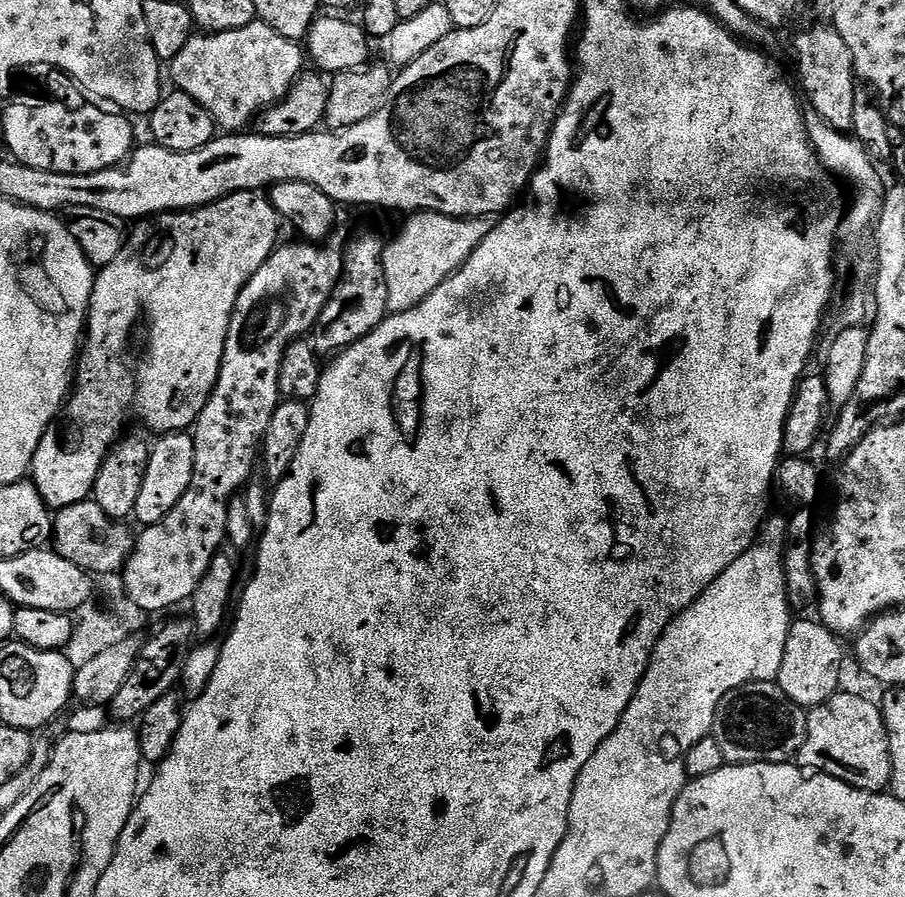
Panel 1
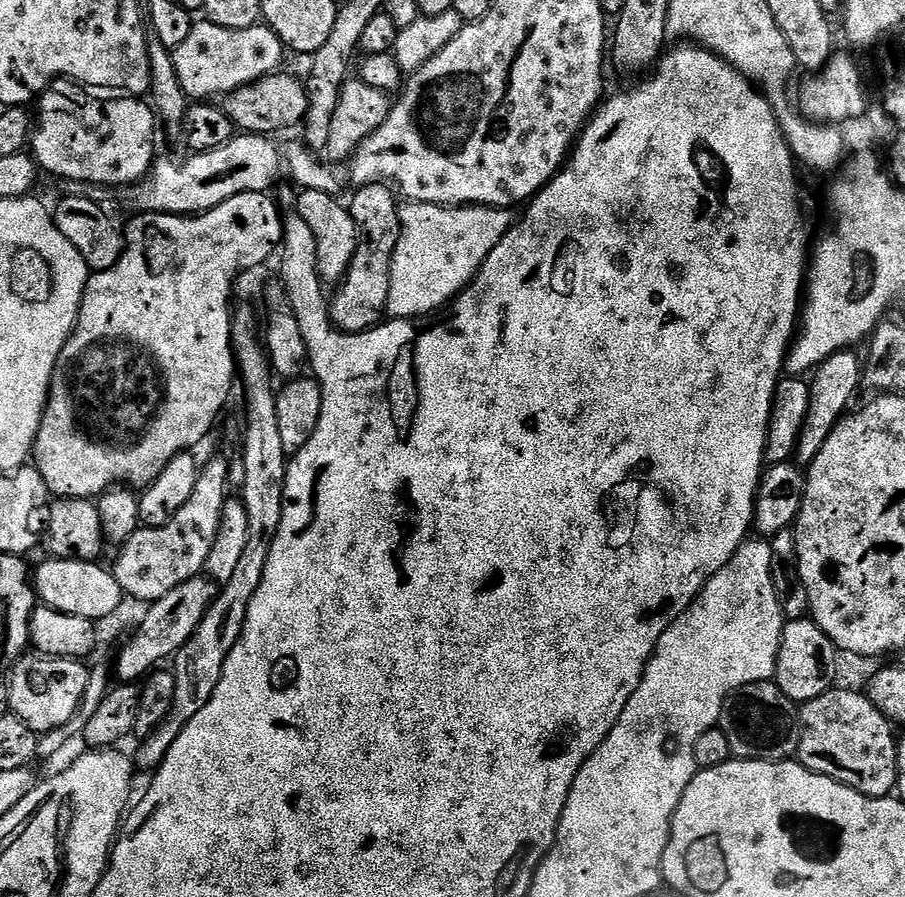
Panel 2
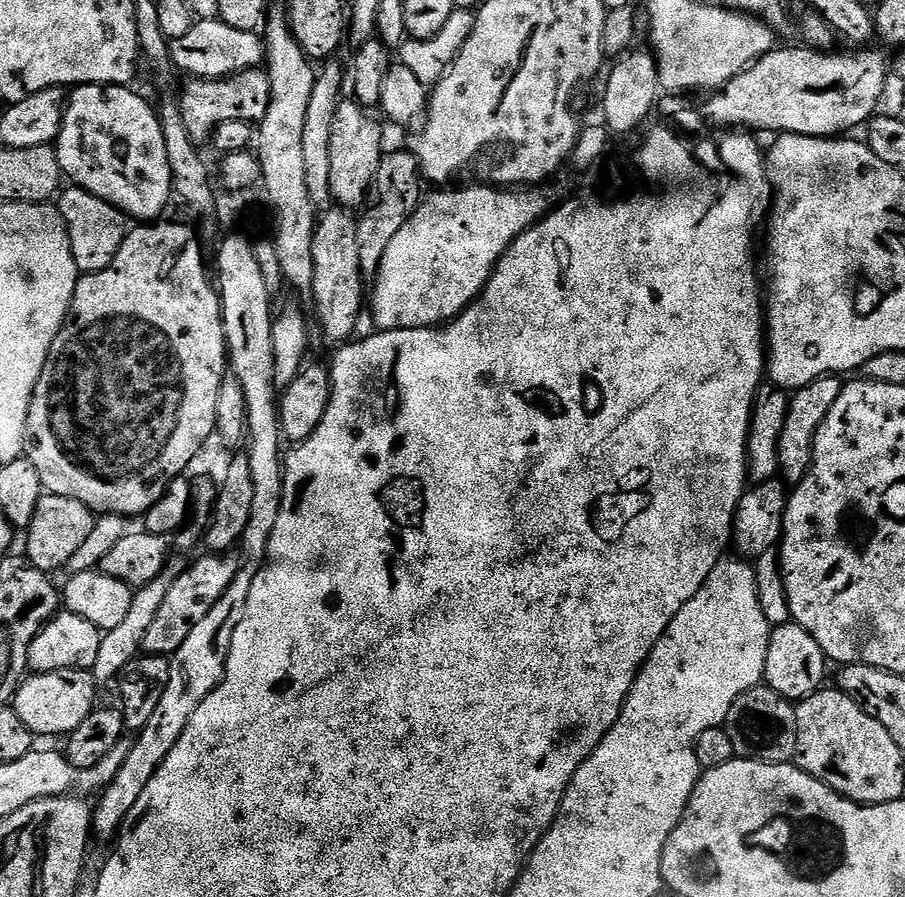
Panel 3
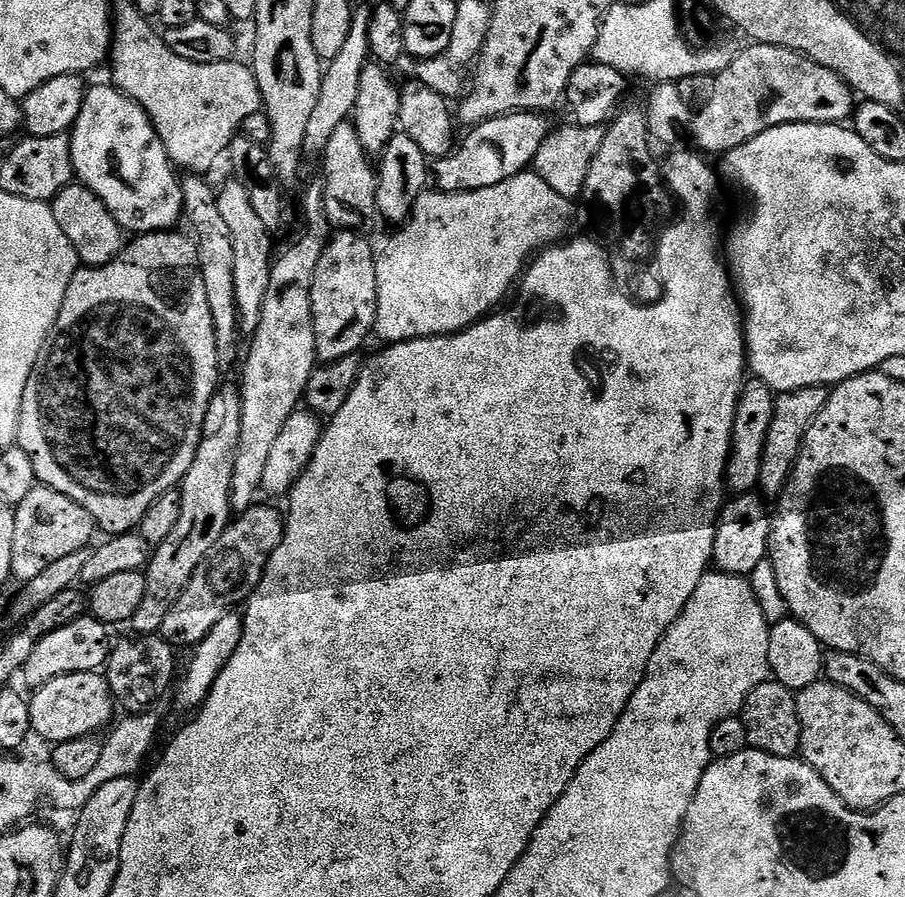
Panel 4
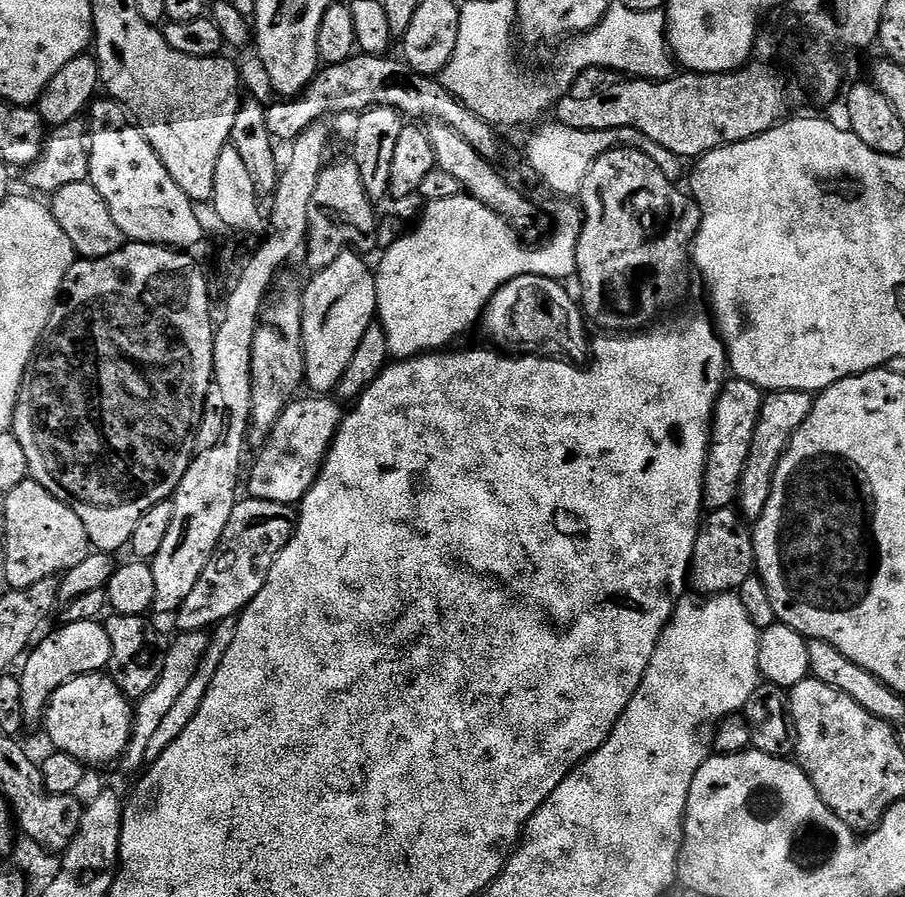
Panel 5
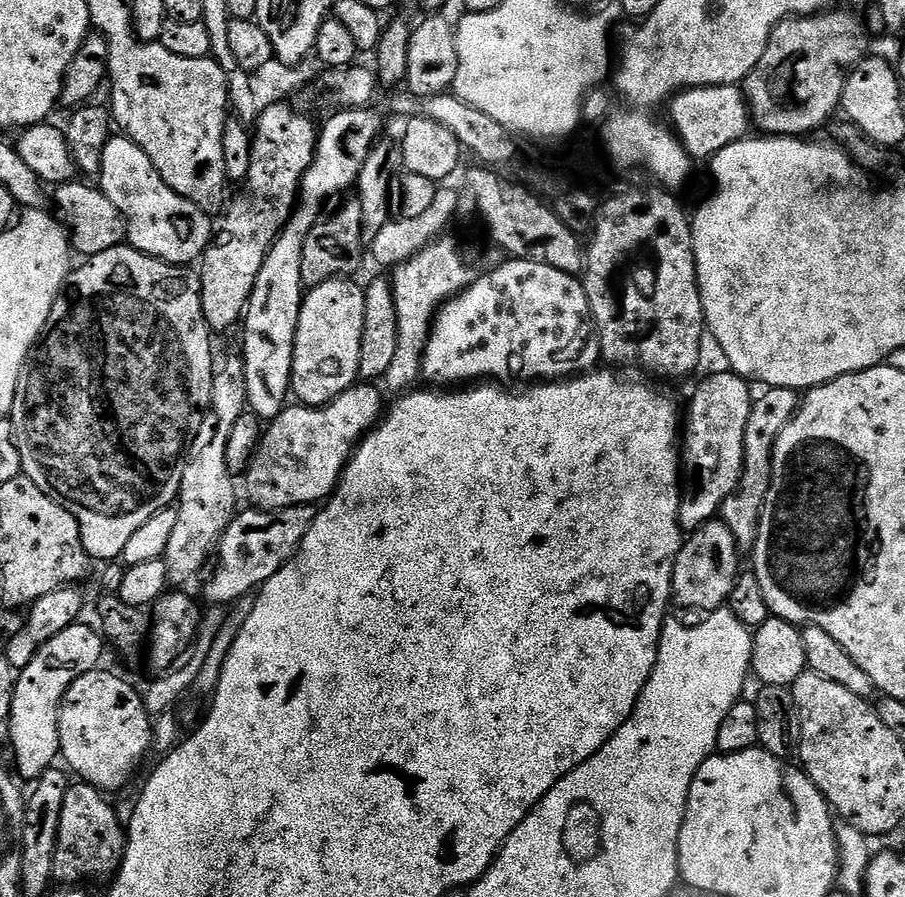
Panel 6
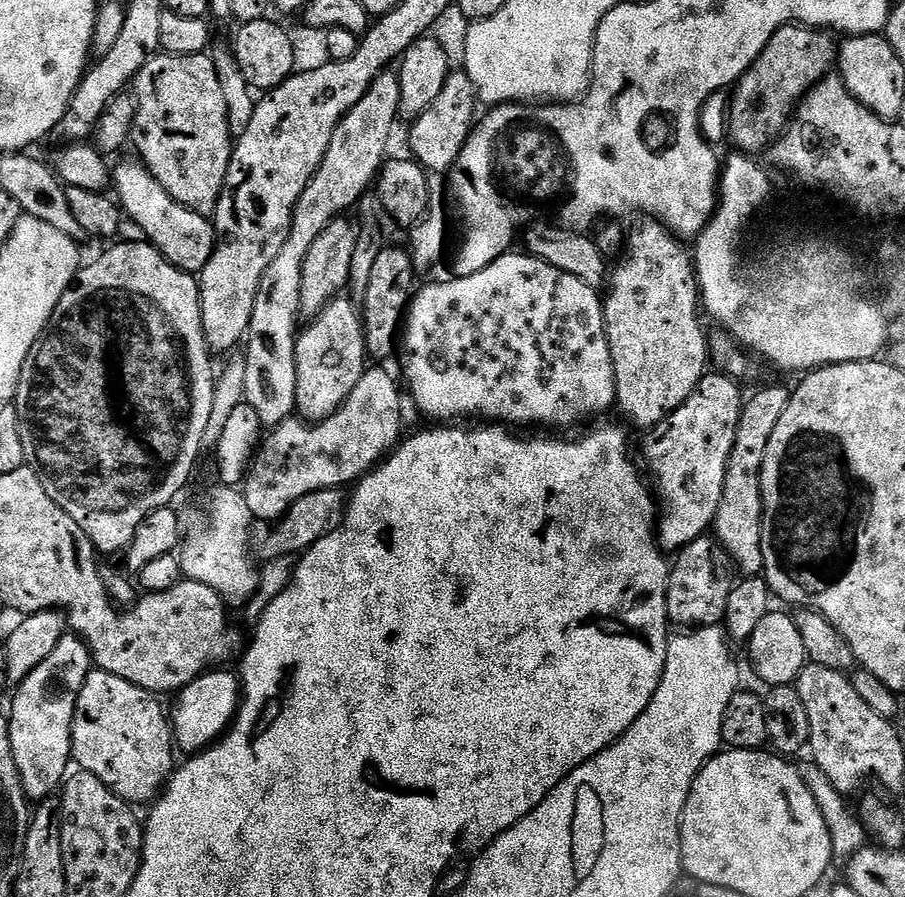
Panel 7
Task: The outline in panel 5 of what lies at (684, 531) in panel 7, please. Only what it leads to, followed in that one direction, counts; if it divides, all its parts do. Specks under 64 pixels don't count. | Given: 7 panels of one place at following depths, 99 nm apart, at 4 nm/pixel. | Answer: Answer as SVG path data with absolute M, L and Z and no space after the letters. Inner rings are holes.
M739 378L729 379L723 390L720 391L720 396L716 400L716 413L712 416L712 444L708 447L708 461L706 462L706 474L704 475L704 502L709 509L731 508L737 503L740 483L746 470L754 432L762 414L764 398L765 393L758 386Z

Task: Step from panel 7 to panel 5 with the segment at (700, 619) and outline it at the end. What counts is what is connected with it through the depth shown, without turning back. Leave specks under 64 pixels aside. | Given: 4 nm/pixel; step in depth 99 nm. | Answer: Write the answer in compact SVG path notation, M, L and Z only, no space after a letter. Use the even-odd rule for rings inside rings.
M735 507L717 508L707 517L696 539L692 555L690 584L705 597L718 596L722 592L735 593L756 572L756 551L752 541L753 529L749 521Z

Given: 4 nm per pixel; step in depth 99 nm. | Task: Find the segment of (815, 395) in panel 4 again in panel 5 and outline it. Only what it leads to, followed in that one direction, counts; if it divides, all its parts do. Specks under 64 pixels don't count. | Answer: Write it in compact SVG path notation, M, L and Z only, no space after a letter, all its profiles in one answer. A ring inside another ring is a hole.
M782 390L765 395L762 414L754 432L746 470L740 483L738 508L745 520L755 522L760 519L762 510L766 510L766 502L770 502L770 492L774 486L774 474L782 454L787 450L792 436L806 422L812 409L813 393L802 390Z

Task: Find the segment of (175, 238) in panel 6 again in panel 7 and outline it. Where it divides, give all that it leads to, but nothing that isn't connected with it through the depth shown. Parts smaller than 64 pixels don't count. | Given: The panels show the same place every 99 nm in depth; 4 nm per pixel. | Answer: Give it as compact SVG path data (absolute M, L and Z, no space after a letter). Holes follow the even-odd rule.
M139 159L124 160L115 165L110 180L116 184L115 199L122 209L123 215L128 216L144 231L143 239L164 256L165 260L175 264L184 272L198 274L210 262L212 251L216 248L218 233L213 221L206 216L200 216L194 210L179 204L153 178Z

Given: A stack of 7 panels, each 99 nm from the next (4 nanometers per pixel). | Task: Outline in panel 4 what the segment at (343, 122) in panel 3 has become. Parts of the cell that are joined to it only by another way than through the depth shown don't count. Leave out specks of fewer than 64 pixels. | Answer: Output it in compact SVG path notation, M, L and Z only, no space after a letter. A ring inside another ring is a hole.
M345 122L344 124L338 126L334 130L334 134L330 134L330 138L326 142L322 153L322 159L324 159L324 177L322 177L322 183L324 186L324 200L325 200L325 212L326 218L332 224L333 229L336 230L364 230L364 227L371 222L372 219L377 219L378 213L376 210L376 177L377 173L374 171L373 161L369 158L367 154L362 150L362 142L358 142L358 134L356 133L355 126L350 122Z

